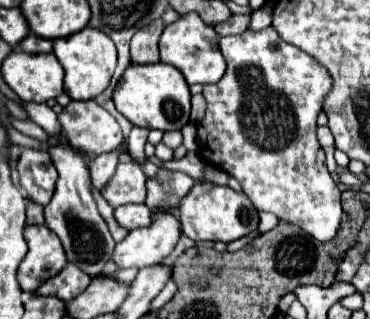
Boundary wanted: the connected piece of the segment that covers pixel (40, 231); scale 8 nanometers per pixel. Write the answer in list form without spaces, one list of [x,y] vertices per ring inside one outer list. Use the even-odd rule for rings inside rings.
[[[27,226],[25,240],[29,252],[19,264],[17,280],[23,292],[33,294],[47,278],[67,264],[67,256],[59,238],[47,226]]]

